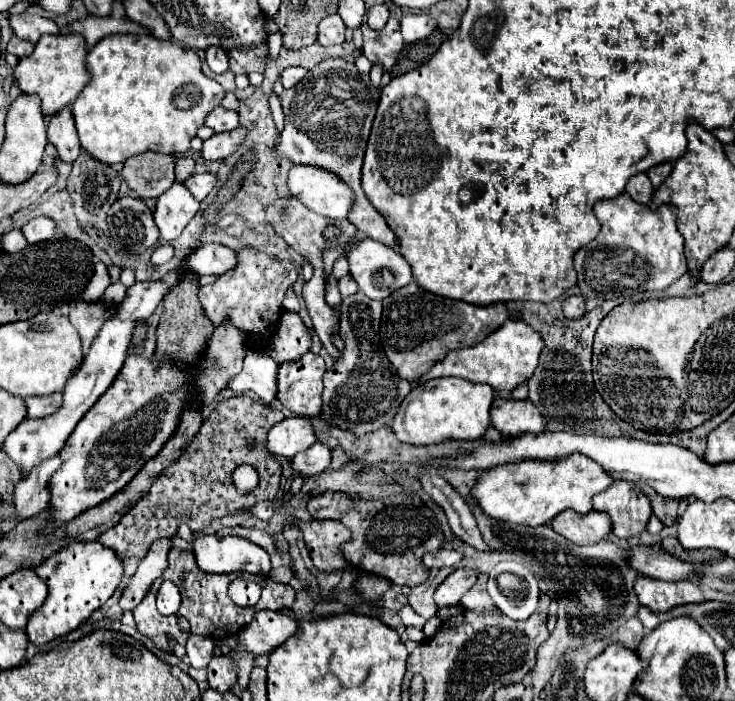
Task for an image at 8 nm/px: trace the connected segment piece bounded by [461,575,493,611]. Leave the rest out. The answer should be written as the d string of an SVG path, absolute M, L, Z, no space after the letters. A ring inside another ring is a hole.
M479 575L479 577L477 577L477 583L475 583L475 585L473 585L473 587L467 591L467 595L463 595L461 605L463 605L465 609L483 611L485 607L493 607L491 597L487 595L485 583L487 583L487 575Z

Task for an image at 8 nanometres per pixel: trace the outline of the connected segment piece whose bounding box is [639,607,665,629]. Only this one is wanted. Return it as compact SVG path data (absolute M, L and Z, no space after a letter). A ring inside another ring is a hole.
M641 607L641 609L639 609L639 619L643 621L643 625L645 625L645 627L651 627L651 629L655 629L661 621L665 621L665 617L661 617L661 615L657 615L657 613L653 613L653 611L649 611L649 609L645 609L645 607Z

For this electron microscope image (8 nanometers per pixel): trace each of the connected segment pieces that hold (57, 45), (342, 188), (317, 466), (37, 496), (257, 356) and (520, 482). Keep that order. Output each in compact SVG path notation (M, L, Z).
M59 33L59 35L43 35L35 51L19 61L15 67L15 79L23 93L35 93L43 101L43 113L53 115L65 105L73 103L81 89L89 83L91 73L87 71L87 43L79 33Z
M291 167L287 173L287 187L291 197L323 217L345 219L353 205L351 189L325 169Z
M315 441L311 449L291 457L291 463L293 463L293 469L303 475L325 471L331 465L331 449L325 443Z
M55 455L43 461L39 467L35 467L29 477L23 477L15 485L15 495L13 495L13 505L15 505L13 519L15 521L31 519L39 515L41 511L45 511L45 507L49 505L47 483L59 467L61 467L61 459L59 455Z
M249 351L249 361L245 363L243 371L235 375L227 389L235 395L243 395L245 391L253 391L263 401L273 401L277 391L277 369L279 365L267 355L267 351Z
M575 453L567 455L567 459L559 459L559 463L515 463L515 467L495 467L495 471L483 471L473 487L473 497L493 519L539 527L565 509L589 513L593 495L611 487L611 483L613 479L605 475L599 463L587 455Z

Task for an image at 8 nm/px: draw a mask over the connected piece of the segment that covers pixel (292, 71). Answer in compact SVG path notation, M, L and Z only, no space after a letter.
M289 67L289 69L285 69L285 71L281 73L281 83L283 83L283 87L285 87L285 89L293 87L295 83L299 83L299 81L305 77L305 73L307 73L307 69L303 69L303 67Z

